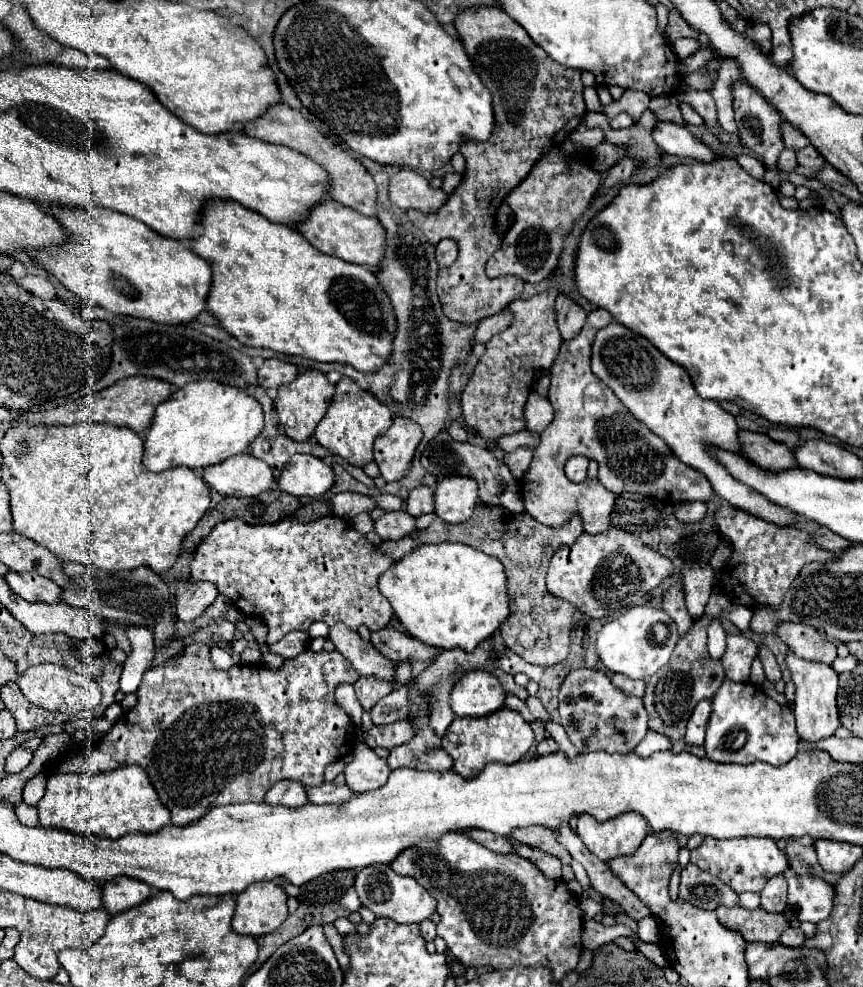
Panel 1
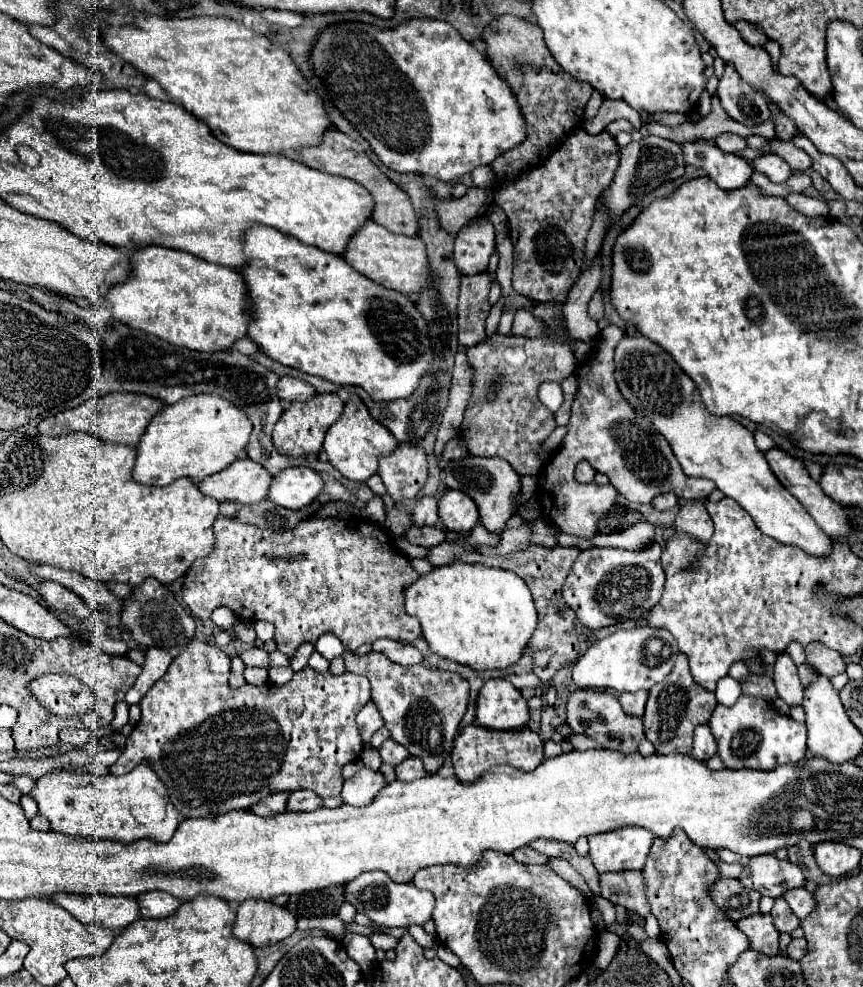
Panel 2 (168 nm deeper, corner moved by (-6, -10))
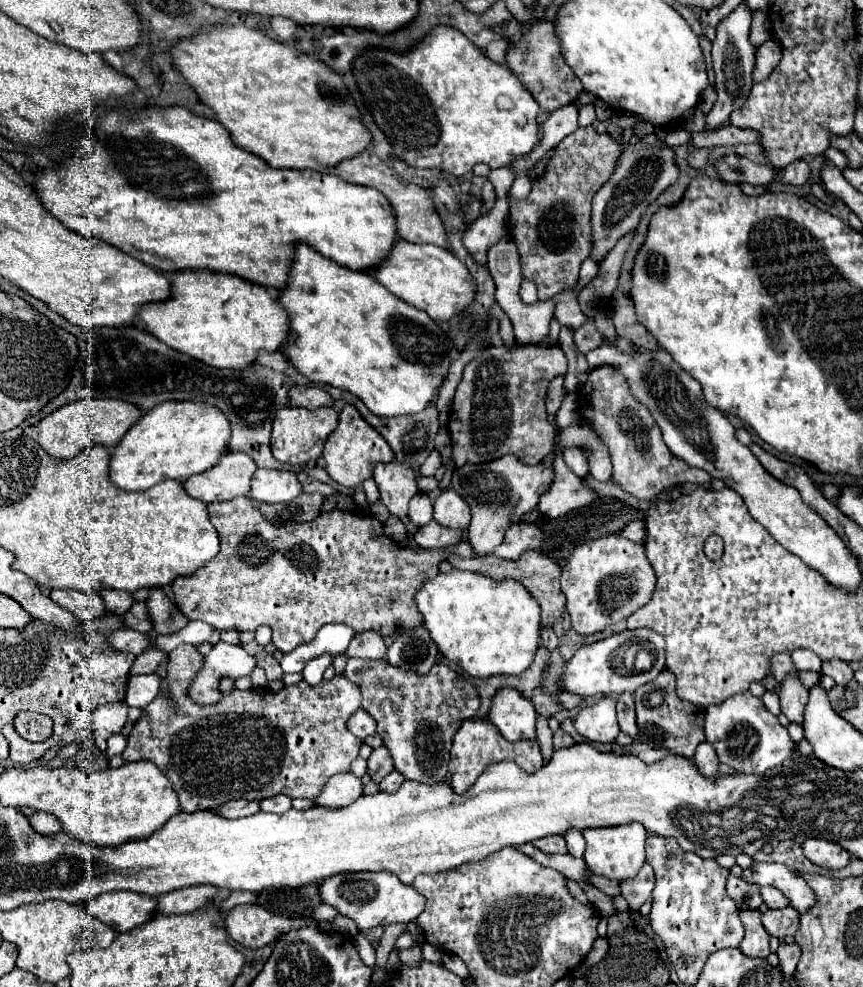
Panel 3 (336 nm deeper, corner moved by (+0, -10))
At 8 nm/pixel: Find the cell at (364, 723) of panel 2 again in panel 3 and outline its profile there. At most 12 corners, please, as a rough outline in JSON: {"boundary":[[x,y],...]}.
{"boundary":[[357,710],[347,728],[357,738],[375,734],[375,722],[365,710]]}

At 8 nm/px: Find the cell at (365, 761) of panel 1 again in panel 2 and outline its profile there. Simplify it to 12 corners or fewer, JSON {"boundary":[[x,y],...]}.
{"boundary":[[361,768],[343,782],[341,798],[367,806],[385,786],[385,776]]}

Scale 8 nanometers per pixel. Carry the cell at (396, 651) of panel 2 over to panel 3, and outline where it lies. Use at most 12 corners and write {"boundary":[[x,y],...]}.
{"boundary":[[375,630],[353,636],[345,656],[379,660],[387,652]]}

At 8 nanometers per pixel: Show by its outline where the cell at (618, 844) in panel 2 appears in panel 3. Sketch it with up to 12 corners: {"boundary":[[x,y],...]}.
{"boundary":[[639,822],[587,828],[585,862],[623,882],[645,864]]}

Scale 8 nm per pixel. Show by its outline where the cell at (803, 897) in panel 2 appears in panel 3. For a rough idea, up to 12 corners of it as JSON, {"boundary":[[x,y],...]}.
{"boundary":[[763,886],[761,896],[769,908],[787,908],[789,900],[773,886]]}

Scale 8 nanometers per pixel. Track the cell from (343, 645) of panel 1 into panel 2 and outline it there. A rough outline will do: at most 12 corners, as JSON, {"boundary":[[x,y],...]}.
{"boundary":[[343,652],[391,738],[443,766],[469,700],[455,672]]}

